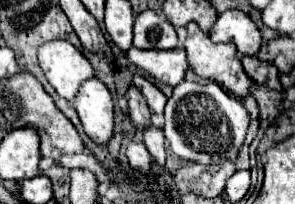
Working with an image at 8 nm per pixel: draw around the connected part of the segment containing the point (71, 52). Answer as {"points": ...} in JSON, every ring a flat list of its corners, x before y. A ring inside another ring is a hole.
{"points":[[67,40,45,42,37,50,37,58,49,84,65,100,71,100,79,84,93,76,91,62]]}

